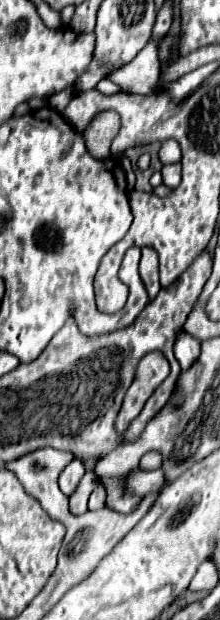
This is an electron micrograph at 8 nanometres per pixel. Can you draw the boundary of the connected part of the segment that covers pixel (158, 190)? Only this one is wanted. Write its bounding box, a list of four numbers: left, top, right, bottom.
[153,163,181,197]

